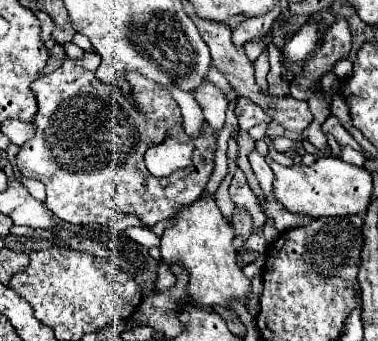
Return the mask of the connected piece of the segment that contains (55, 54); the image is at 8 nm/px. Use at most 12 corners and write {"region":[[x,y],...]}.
{"region":[[59,44],[49,50],[43,74],[57,70],[65,52]]}

